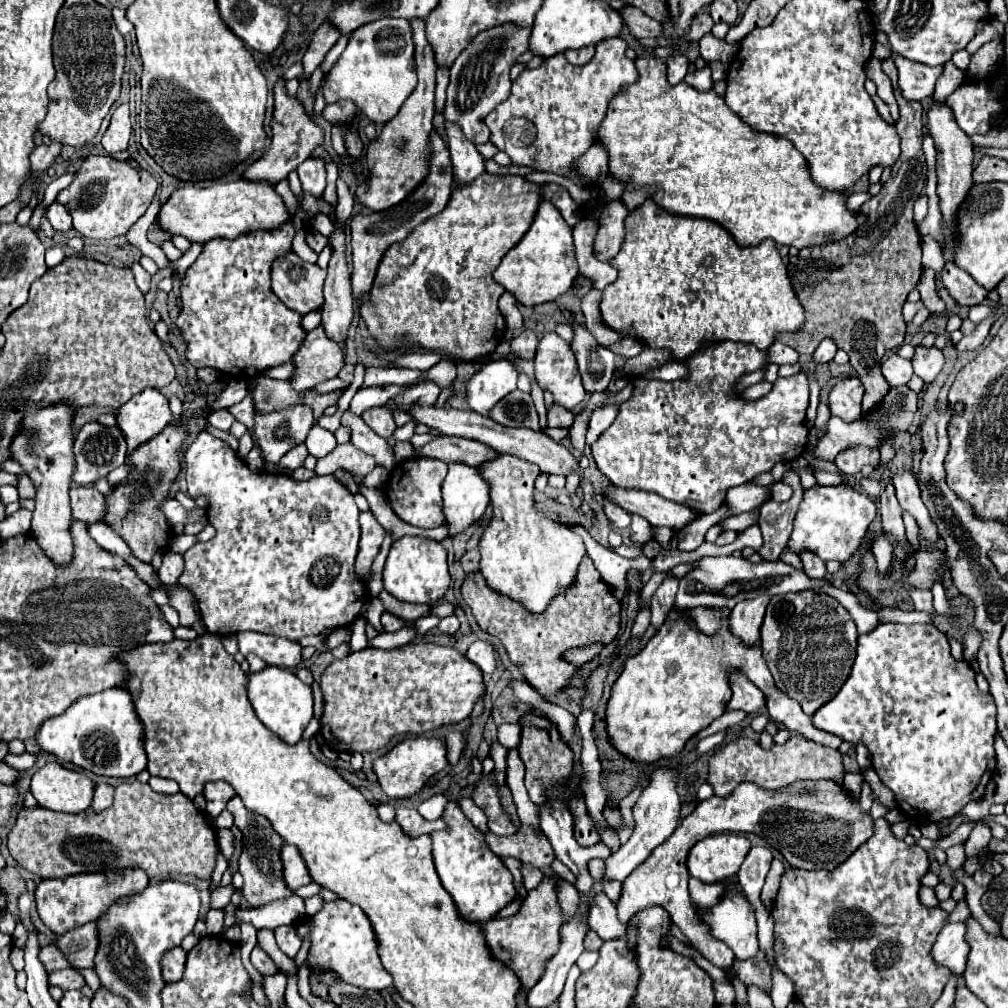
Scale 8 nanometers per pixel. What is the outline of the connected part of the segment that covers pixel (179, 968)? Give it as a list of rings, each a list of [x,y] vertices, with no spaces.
[[[181,947],[169,951],[163,959],[163,977],[167,983],[181,981],[181,975],[185,971],[185,951]]]

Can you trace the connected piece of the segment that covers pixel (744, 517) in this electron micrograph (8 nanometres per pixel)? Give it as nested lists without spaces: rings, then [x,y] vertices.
[[[759,511],[744,512],[739,515],[731,516],[724,520],[723,531],[733,530],[736,532],[742,532],[748,527],[758,524]]]

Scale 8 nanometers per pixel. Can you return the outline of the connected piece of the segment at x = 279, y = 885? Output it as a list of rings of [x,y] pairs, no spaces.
[[[235,795],[229,803],[227,809],[233,813],[235,825],[239,827],[239,831],[243,833],[243,851],[239,855],[239,867],[237,871],[243,875],[245,883],[243,883],[243,897],[251,907],[263,907],[269,901],[275,899],[285,899],[291,895],[289,887],[285,887],[285,879],[283,879],[283,867],[281,867],[281,847],[283,847],[283,839],[273,831],[273,827],[269,827],[269,821],[263,815],[253,815],[243,803],[241,797]]]

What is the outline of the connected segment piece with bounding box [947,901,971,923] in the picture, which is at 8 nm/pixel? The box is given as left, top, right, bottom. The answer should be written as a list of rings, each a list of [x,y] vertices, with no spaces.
[[[959,901],[957,903],[957,907],[949,913],[949,923],[957,923],[957,921],[965,921],[967,919],[967,915],[969,915],[971,911],[969,911],[969,907],[967,907],[967,903],[965,901]]]

